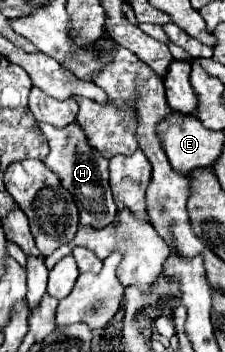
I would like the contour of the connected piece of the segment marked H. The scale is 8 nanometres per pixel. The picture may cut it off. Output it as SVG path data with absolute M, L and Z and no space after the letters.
M39 123L39 127L45 133L49 147L51 147L45 163L51 165L51 171L59 177L61 185L75 197L75 203L77 203L79 215L81 215L81 225L89 225L93 229L111 225L115 219L117 207L113 203L111 189L109 189L107 159L103 159L99 151L89 147L87 137L77 123L67 125L65 129L55 129L53 125L47 125L47 123Z

